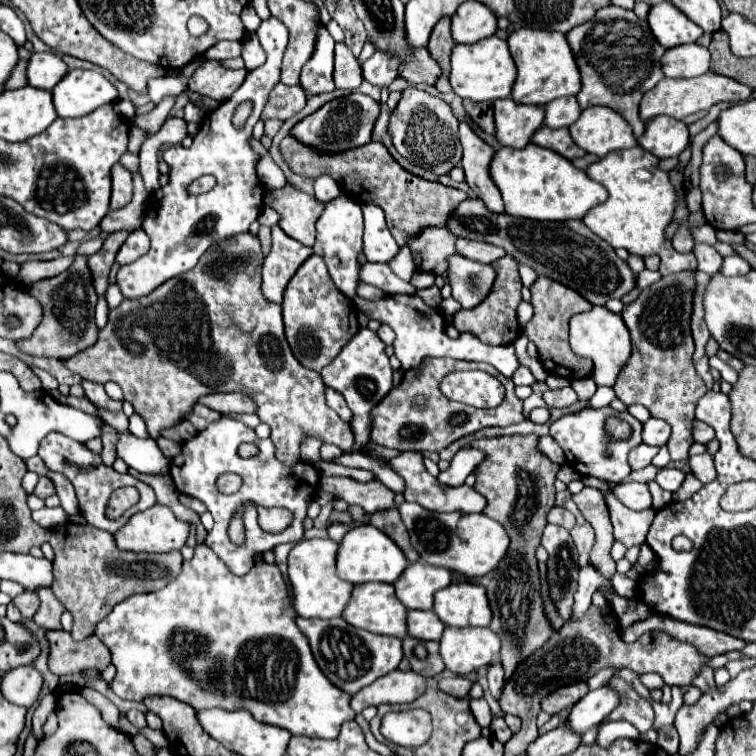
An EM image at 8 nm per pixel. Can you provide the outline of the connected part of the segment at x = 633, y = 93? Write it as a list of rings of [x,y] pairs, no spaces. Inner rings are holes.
[[[605,6],[595,14],[595,18],[569,30],[567,42],[581,72],[581,90],[575,96],[581,110],[595,104],[613,108],[629,122],[633,136],[639,138],[645,132],[645,124],[639,118],[639,102],[643,94],[663,78],[659,60],[665,52],[665,48],[655,40],[647,20],[639,20],[633,10]]]

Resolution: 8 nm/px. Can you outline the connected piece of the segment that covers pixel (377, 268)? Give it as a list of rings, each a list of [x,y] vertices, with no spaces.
[[[365,262],[361,266],[361,280],[365,284],[373,284],[373,286],[381,288],[389,296],[391,294],[413,294],[415,292],[415,288],[409,282],[403,282],[401,278],[397,278],[387,264]]]

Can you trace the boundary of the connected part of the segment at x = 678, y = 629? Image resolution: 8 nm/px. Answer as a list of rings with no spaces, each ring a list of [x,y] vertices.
[[[651,614],[645,620],[633,622],[629,628],[625,628],[621,632],[621,638],[625,642],[637,642],[643,634],[647,632],[665,632],[675,640],[687,642],[691,646],[695,646],[699,652],[703,652],[705,656],[717,656],[717,654],[725,654],[729,650],[743,650],[747,646],[745,640],[729,636],[725,632],[717,632],[711,628],[697,628],[697,626],[689,626],[689,624],[681,624],[679,620],[669,620],[665,616],[657,616]]]

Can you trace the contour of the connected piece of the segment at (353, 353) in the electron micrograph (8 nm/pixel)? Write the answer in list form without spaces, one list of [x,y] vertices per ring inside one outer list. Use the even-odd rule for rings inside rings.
[[[368,327],[360,328],[359,332],[343,346],[343,350],[333,358],[333,362],[321,370],[323,384],[327,388],[337,390],[353,410],[353,420],[351,420],[351,428],[355,434],[353,450],[359,450],[369,440],[369,412],[393,388],[391,376],[393,370],[385,354],[385,344],[381,342],[377,333]]]

